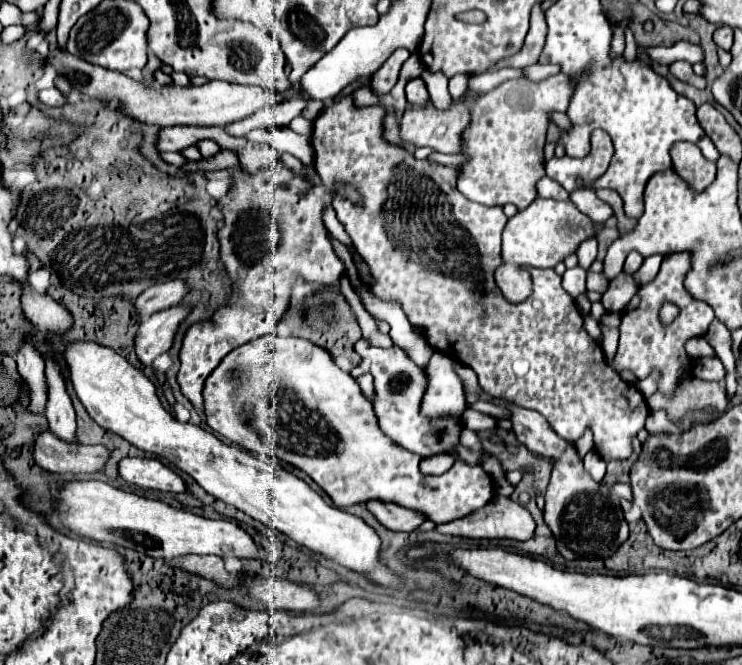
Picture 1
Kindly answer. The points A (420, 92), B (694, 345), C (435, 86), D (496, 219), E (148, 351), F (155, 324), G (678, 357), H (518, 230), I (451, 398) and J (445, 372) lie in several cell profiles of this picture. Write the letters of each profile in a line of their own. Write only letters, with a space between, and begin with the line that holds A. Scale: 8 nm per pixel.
A
B
C
D
E F
G
H
I J

